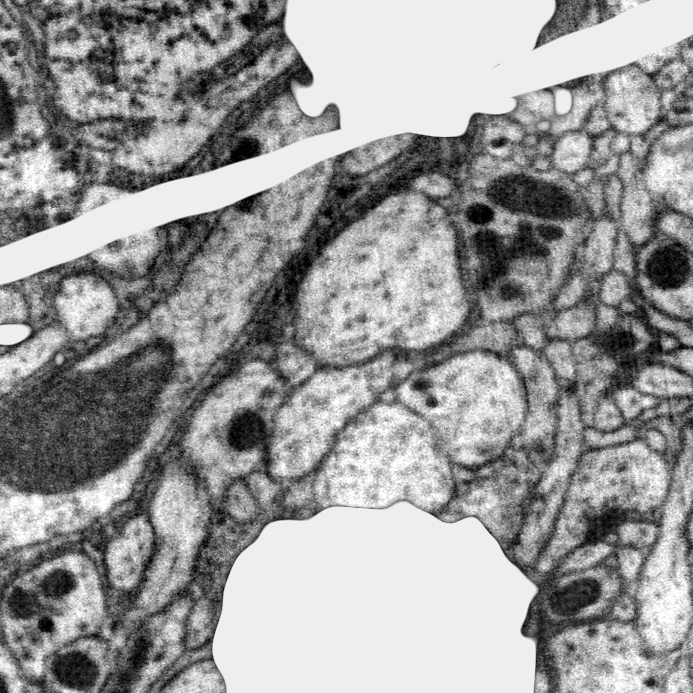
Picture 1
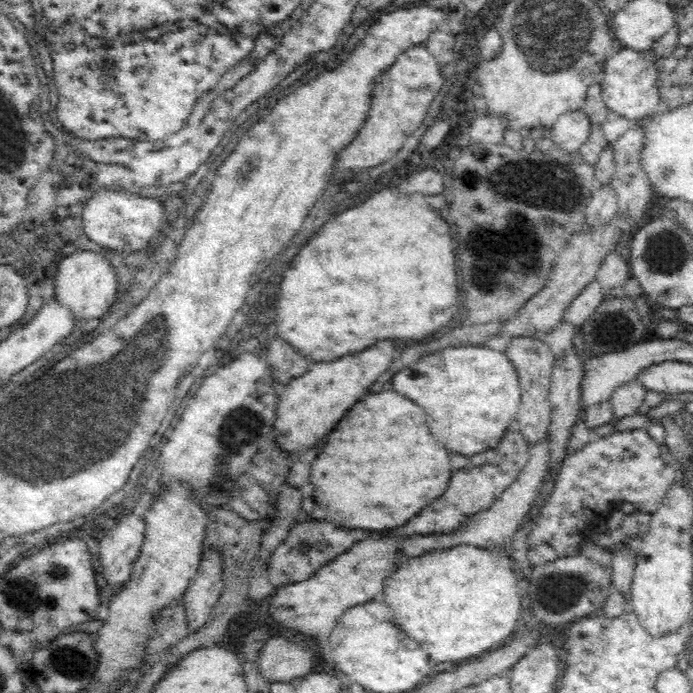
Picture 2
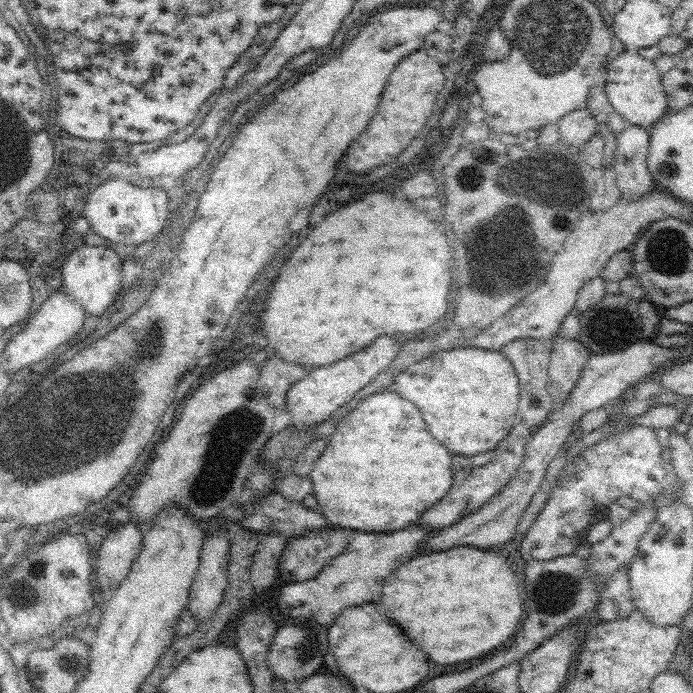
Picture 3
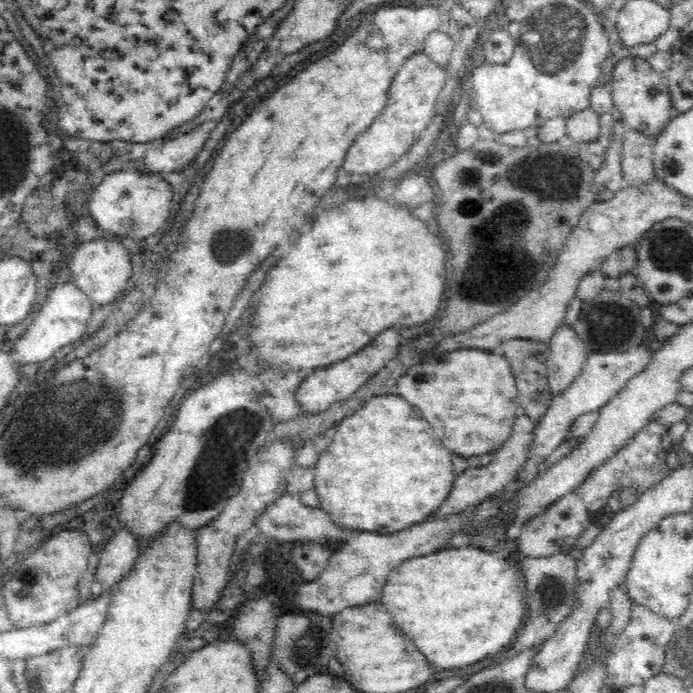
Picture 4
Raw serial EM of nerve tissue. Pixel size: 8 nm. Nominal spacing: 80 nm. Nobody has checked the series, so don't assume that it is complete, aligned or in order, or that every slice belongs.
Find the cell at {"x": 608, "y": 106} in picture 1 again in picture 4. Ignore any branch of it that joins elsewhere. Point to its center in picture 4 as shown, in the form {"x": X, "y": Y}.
{"x": 644, "y": 97}

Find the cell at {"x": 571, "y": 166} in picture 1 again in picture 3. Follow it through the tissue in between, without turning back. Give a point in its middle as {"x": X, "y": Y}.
{"x": 576, "y": 128}

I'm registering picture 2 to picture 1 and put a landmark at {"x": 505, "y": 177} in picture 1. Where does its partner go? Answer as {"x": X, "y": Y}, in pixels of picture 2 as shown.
{"x": 501, "y": 168}

